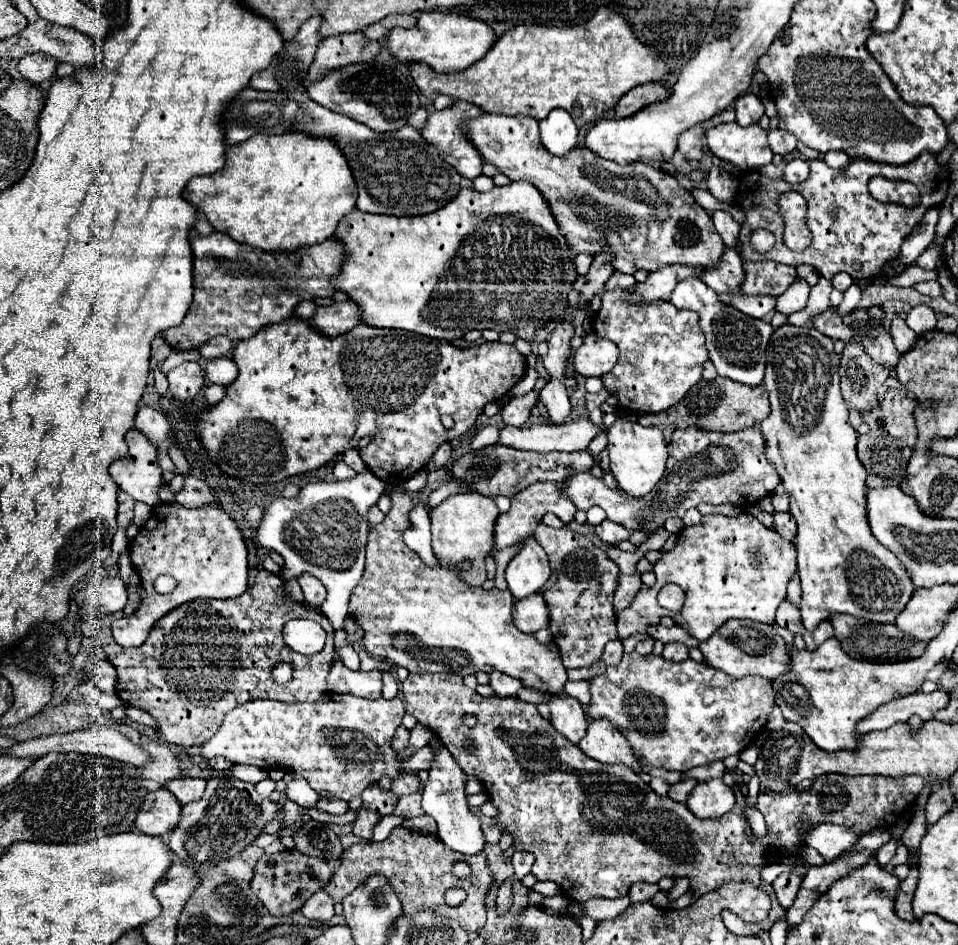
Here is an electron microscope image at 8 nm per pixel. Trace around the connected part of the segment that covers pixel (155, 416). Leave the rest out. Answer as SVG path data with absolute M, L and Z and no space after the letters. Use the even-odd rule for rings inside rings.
M140 407L136 417L134 417L134 425L146 433L146 437L150 437L150 441L154 441L154 445L158 445L158 463L160 469L166 471L174 471L174 463L168 457L168 447L170 447L170 439L168 439L168 431L170 431L170 423L166 419L166 415L162 411L156 411L152 407Z

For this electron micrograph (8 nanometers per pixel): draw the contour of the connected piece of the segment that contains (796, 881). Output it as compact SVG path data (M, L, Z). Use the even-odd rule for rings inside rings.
M782 873L772 885L774 885L780 905L784 909L790 909L790 905L794 903L794 897L798 895L798 889L802 885L802 877L796 873Z

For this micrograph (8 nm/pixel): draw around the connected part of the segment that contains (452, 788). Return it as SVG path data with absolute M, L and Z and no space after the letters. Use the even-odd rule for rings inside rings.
M440 747L434 751L436 753L436 763L430 767L430 775L422 793L422 809L436 819L438 823L438 833L444 845L450 849L462 853L462 855L476 855L484 851L486 839L480 829L480 819L470 811L466 803L466 773L462 767L454 761L448 749Z

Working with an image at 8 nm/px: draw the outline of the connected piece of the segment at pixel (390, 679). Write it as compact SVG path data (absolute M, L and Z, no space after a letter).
M384 673L382 681L384 681L382 697L384 697L384 699L394 699L394 697L398 695L398 681L394 679L394 675L392 675L392 673Z

